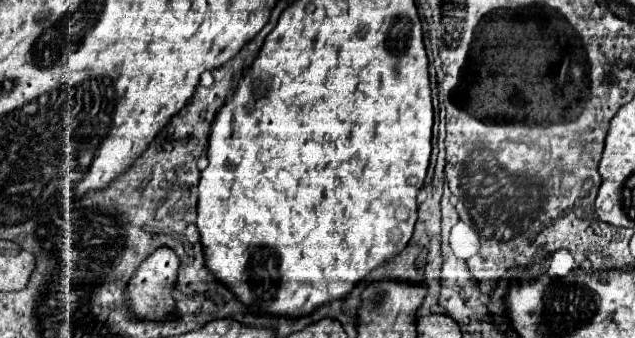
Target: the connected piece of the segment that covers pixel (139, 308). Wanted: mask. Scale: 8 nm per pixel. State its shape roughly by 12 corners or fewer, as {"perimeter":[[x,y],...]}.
{"perimeter":[[159,248],[127,288],[131,312],[167,318],[179,258]]}

